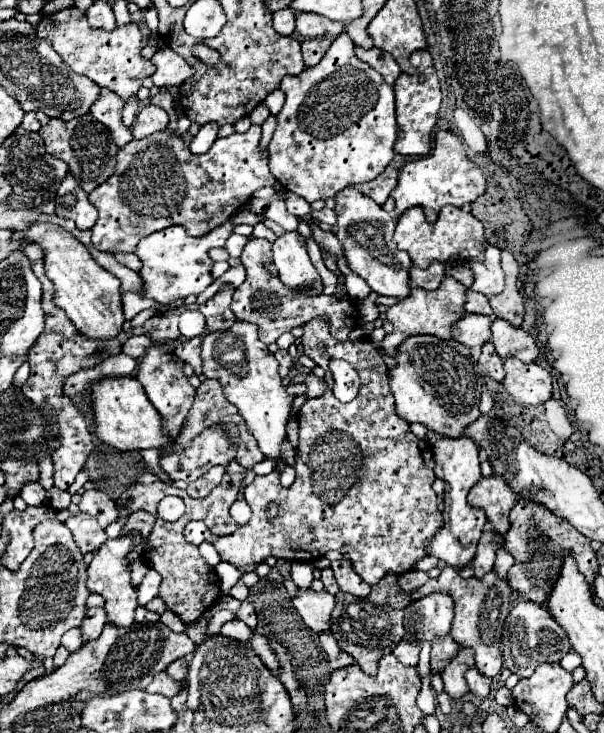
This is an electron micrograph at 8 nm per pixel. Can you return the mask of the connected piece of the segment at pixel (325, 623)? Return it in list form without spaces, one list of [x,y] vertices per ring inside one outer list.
[[[299,590],[299,596],[293,598],[293,606],[297,608],[305,624],[315,626],[315,632],[329,632],[335,596],[331,596],[325,590],[323,594],[313,590]]]

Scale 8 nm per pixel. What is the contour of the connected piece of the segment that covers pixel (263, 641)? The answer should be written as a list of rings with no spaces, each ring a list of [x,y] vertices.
[[[253,634],[253,638],[251,638],[251,648],[255,650],[255,654],[263,660],[263,664],[265,666],[269,666],[269,670],[273,672],[273,674],[277,674],[277,670],[281,670],[281,664],[279,664],[279,658],[275,656],[275,652],[269,648],[269,642],[267,642],[267,638],[265,636],[261,636],[261,634]]]

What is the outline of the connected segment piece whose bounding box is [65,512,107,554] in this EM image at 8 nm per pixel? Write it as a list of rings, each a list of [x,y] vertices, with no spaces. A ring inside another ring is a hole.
[[[79,512],[77,516],[71,516],[65,524],[73,532],[73,540],[75,540],[75,544],[79,546],[79,550],[83,554],[99,548],[107,540],[105,530],[101,530],[97,526],[97,520],[89,518],[89,514]]]

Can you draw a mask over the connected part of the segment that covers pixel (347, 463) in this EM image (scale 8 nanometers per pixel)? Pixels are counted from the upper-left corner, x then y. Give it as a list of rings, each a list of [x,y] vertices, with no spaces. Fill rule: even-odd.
[[[331,338],[331,344],[333,344],[333,346],[331,346],[331,350],[329,350],[329,352],[331,352],[331,358],[329,358],[329,360],[332,358],[343,358],[343,360],[351,362],[351,364],[355,366],[355,370],[359,372],[361,388],[359,388],[359,394],[357,394],[355,400],[351,400],[351,402],[347,402],[347,404],[341,404],[341,402],[333,396],[331,390],[333,378],[328,368],[329,360],[327,360],[325,364],[323,364],[323,362],[315,362],[325,370],[323,380],[327,383],[327,388],[325,392],[323,392],[323,396],[319,396],[319,398],[309,398],[309,400],[301,406],[301,410],[299,410],[299,414],[297,414],[297,420],[299,420],[301,428],[299,428],[299,448],[297,448],[297,456],[295,456],[295,460],[297,460],[297,464],[295,464],[297,478],[295,478],[293,486],[283,488],[283,486],[279,484],[279,472],[271,472],[271,474],[267,474],[267,476],[257,476],[257,478],[245,488],[245,492],[243,492],[247,504],[249,504],[251,510],[253,510],[253,516],[251,516],[251,520],[249,520],[245,526],[241,526],[235,534],[221,537],[214,536],[206,525],[204,525],[203,521],[188,522],[184,528],[183,534],[188,543],[197,546],[202,542],[213,542],[213,546],[217,548],[221,560],[223,560],[223,562],[229,562],[229,564],[233,564],[233,566],[259,564],[259,562],[265,562],[269,556],[275,556],[275,558],[293,558],[293,560],[295,560],[295,558],[297,558],[297,560],[309,560],[309,558],[303,558],[303,556],[295,556],[295,552],[299,552],[299,550],[301,550],[301,554],[307,554],[307,556],[311,554],[311,558],[325,556],[329,550],[339,550],[341,554],[349,554],[349,562],[353,564],[355,572],[357,572],[367,584],[375,586],[375,584],[379,584],[387,574],[403,574],[403,572],[413,570],[413,566],[415,566],[421,558],[427,556],[427,542],[429,542],[429,540],[441,530],[441,526],[443,526],[443,514],[437,510],[437,496],[435,496],[433,488],[431,488],[431,484],[435,482],[435,474],[433,474],[433,454],[431,454],[431,446],[429,446],[425,440],[419,440],[419,438],[409,430],[409,424],[397,416],[397,412],[395,412],[395,400],[393,400],[393,394],[391,394],[391,388],[389,388],[389,370],[387,370],[387,366],[385,366],[381,354],[377,352],[377,348],[375,348],[367,338],[365,338],[365,340],[355,340],[355,342],[351,342],[351,340],[337,342],[337,340]],[[271,502],[275,502],[275,504],[279,506],[279,512],[277,512],[275,518],[267,518],[267,506],[269,506]]]

